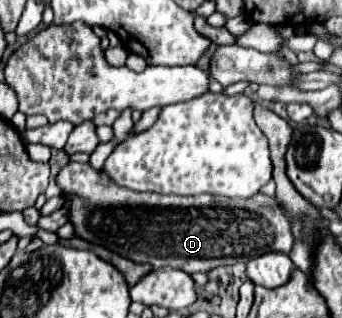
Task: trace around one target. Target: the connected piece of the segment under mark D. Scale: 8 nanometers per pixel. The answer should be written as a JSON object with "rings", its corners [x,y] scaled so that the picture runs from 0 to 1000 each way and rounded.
{"rings":[[[199,513],[164,550],[164,575],[187,632],[205,626],[199,689],[216,708],[228,745],[287,764],[351,808],[368,808],[392,827],[433,827],[444,846],[468,846],[497,833],[509,846],[532,846],[544,858],[573,852],[620,852],[643,833],[690,833],[719,827],[737,808],[766,796],[848,796],[860,745],[848,726],[848,701],[825,682],[813,638],[801,619],[778,619],[749,607],[731,626],[661,626],[661,619],[620,619],[620,613],[567,613],[567,619],[526,619],[526,613],[456,613],[456,607],[398,607],[363,594],[322,569],[322,557],[257,513]]]}

